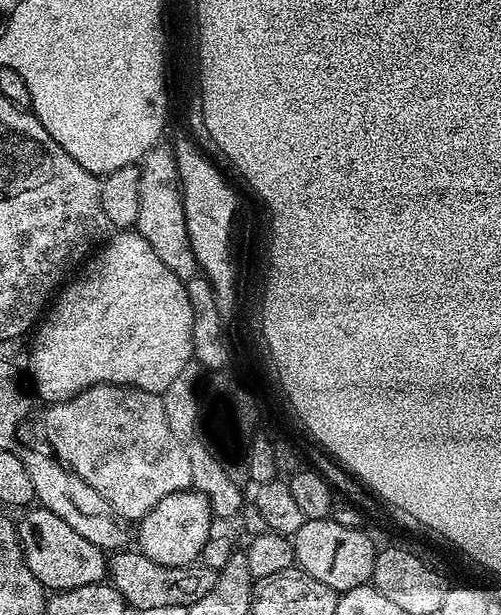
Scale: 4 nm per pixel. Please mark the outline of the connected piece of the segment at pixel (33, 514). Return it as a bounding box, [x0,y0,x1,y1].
[16,506,107,594]

